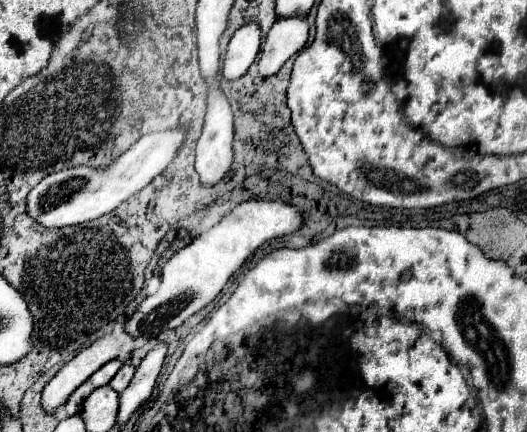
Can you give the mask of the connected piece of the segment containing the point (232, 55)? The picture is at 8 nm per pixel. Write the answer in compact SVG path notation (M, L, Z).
M246 22L242 28L238 28L228 44L228 52L224 58L222 74L226 80L236 80L250 64L256 60L260 50L260 26L256 22Z

